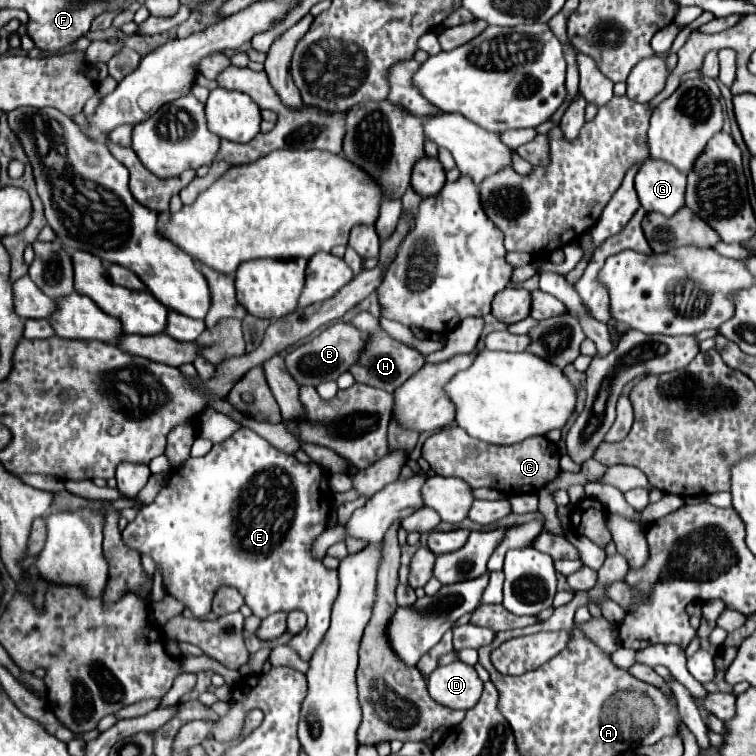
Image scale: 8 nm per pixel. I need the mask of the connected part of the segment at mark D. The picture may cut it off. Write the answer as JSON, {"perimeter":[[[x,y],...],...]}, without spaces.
{"perimeter":[[[460,660],[438,666],[428,678],[428,694],[438,702],[454,710],[468,710],[472,708],[482,694],[482,680],[478,678],[476,670]]]}

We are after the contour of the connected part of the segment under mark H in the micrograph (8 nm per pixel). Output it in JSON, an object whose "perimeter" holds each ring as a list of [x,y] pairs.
{"perimeter":[[[366,310],[358,312],[350,320],[350,324],[356,326],[360,332],[368,334],[366,346],[364,346],[358,362],[350,366],[350,374],[354,376],[354,380],[358,384],[366,384],[366,386],[374,386],[374,388],[380,388],[380,390],[386,390],[386,392],[394,392],[398,386],[402,386],[412,374],[416,374],[422,368],[422,364],[424,364],[422,354],[404,346],[404,344],[400,344],[388,332],[384,332],[380,328],[378,318],[374,318],[370,312],[366,312]]]}

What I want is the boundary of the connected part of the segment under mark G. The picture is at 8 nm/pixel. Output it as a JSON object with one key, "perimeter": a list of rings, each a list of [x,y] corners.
{"perimeter":[[[646,160],[636,174],[636,192],[646,212],[674,216],[684,206],[686,174],[664,164],[662,160]]]}

